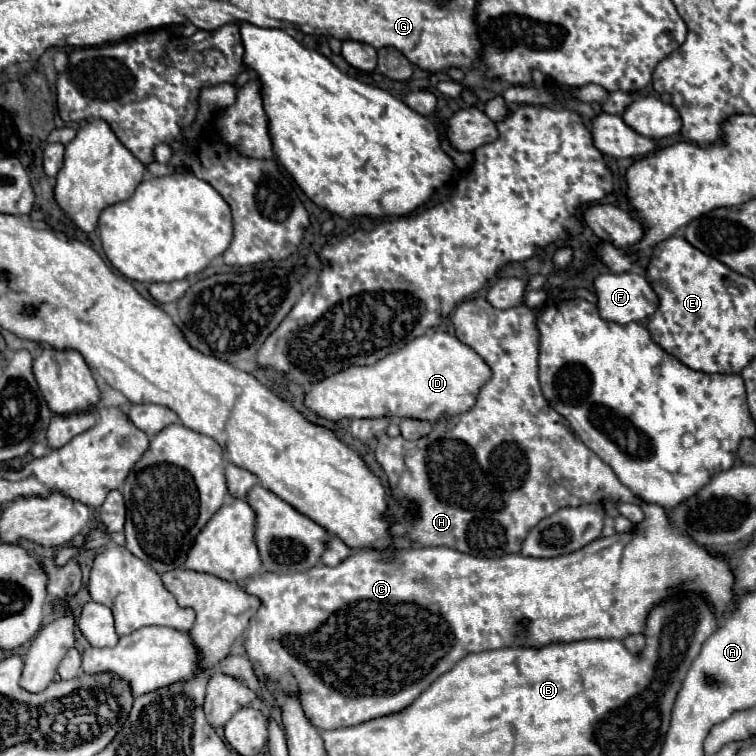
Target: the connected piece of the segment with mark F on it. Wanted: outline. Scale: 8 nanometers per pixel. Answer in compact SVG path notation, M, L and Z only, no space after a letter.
M605 273L595 279L595 289L597 289L597 297L599 297L599 303L597 303L599 313L607 321L645 323L647 317L651 317L651 313L655 313L655 309L659 307L659 297L651 289L651 283L647 281L647 277L643 273L619 273L619 275Z

